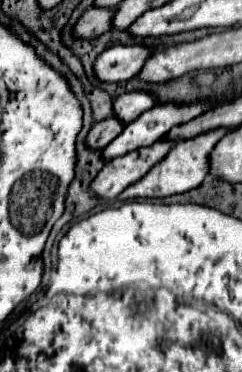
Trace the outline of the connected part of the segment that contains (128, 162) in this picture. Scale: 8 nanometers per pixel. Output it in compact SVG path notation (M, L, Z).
M160 140L148 148L138 148L126 156L106 162L90 186L92 192L102 200L114 200L120 192L124 192L136 180L144 178L148 170L164 160L174 144L174 140Z

